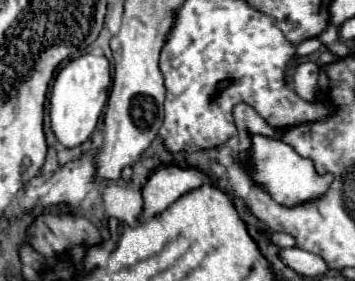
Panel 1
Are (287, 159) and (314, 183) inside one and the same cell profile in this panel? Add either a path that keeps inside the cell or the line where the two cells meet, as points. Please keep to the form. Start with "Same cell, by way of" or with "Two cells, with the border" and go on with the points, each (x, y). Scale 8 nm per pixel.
Same cell, by way of (295, 173)

